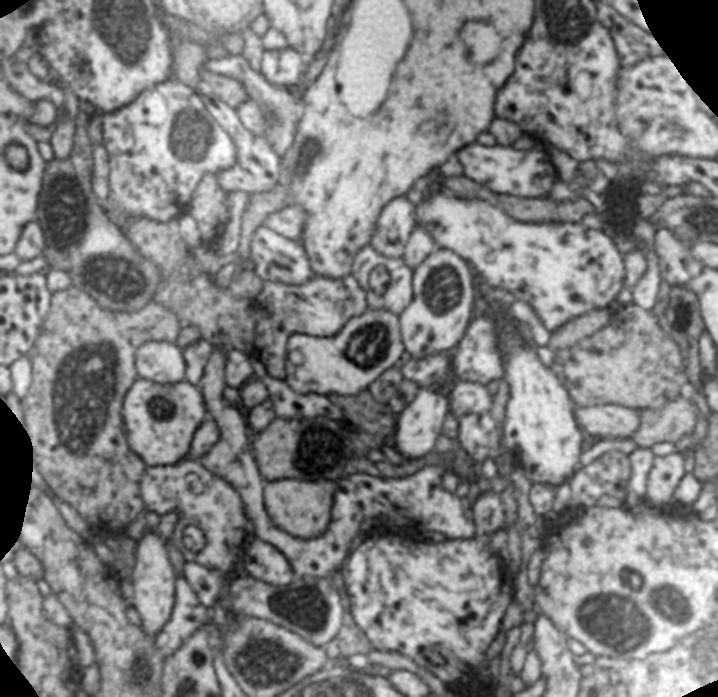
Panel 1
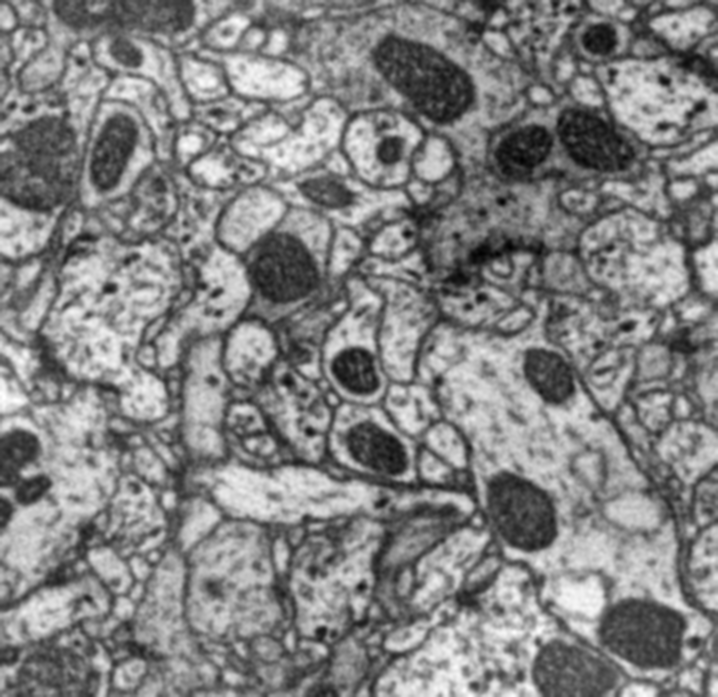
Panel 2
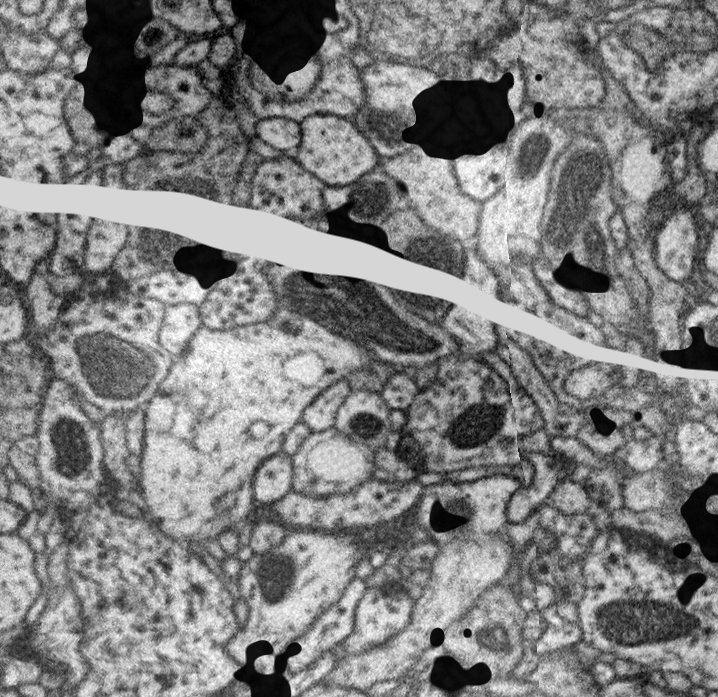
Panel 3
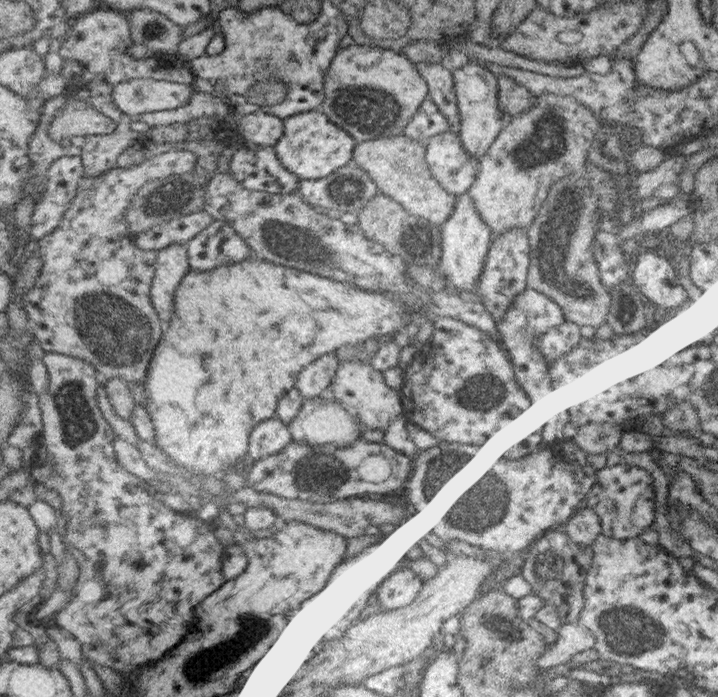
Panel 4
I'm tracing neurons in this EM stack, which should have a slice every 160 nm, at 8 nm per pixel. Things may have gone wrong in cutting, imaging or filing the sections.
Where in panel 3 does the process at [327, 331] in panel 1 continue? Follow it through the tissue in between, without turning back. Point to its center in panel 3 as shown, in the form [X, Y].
[320, 416]

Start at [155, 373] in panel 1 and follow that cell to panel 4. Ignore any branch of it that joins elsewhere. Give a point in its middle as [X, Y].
[260, 128]

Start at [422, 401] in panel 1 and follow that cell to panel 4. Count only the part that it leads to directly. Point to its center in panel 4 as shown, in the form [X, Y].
[468, 238]

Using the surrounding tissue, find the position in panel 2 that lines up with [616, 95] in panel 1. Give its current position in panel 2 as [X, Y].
[473, 691]

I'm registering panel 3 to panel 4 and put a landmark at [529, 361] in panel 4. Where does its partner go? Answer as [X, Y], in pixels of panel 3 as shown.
[534, 363]

